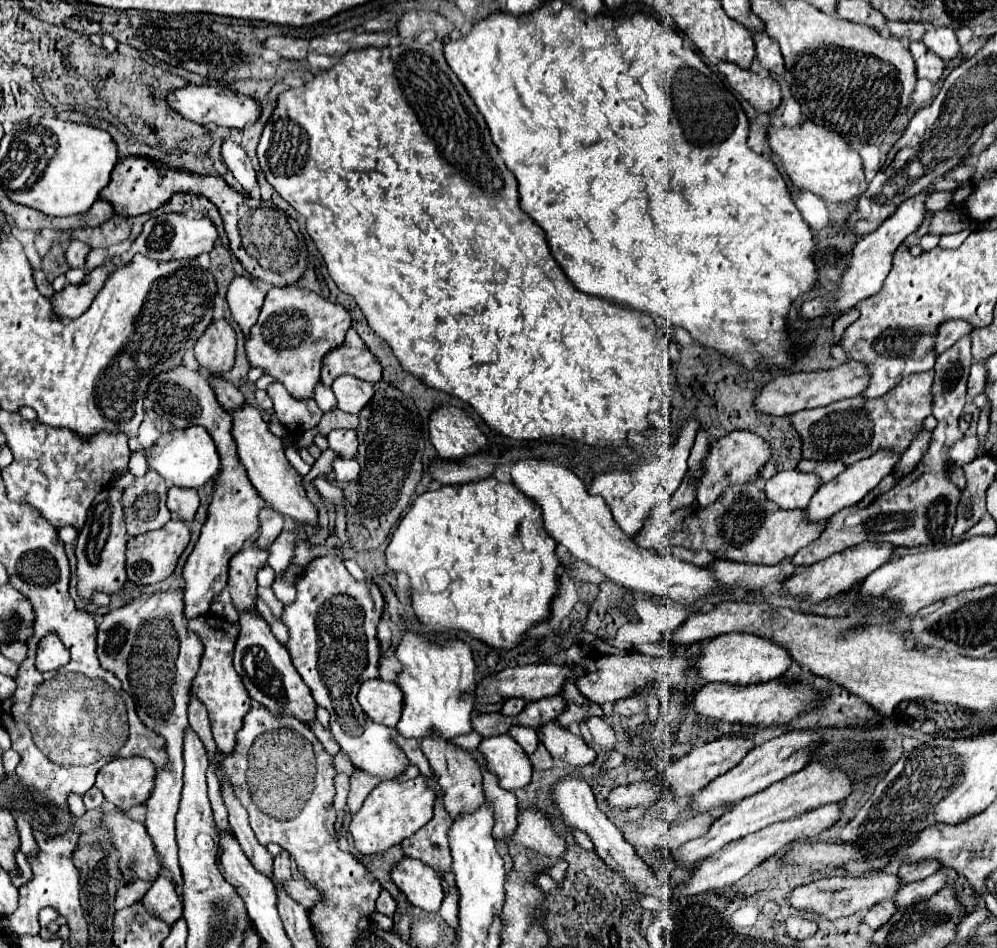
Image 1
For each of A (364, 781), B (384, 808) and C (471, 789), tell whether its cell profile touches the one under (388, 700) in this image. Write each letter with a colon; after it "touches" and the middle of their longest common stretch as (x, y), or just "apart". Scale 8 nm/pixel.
A: apart
B: apart
C: apart

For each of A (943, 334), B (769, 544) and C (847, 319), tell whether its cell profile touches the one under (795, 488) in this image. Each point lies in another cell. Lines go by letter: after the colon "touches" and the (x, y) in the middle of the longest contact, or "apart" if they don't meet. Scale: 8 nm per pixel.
A: apart
B: touches (778, 504)
C: apart

